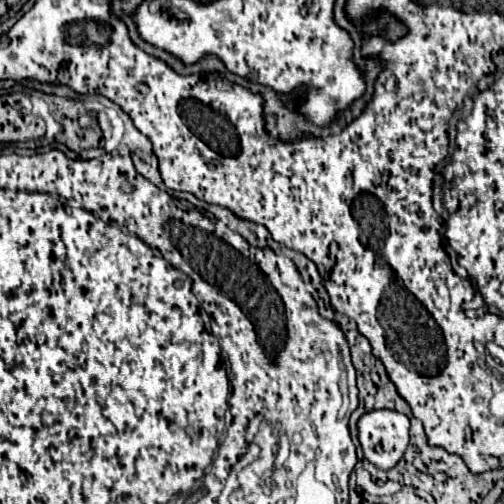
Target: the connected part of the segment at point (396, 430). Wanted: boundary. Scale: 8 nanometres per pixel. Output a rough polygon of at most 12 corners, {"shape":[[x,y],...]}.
{"shape":[[396,410],[358,420],[364,458],[392,468],[408,446],[410,420]]}

